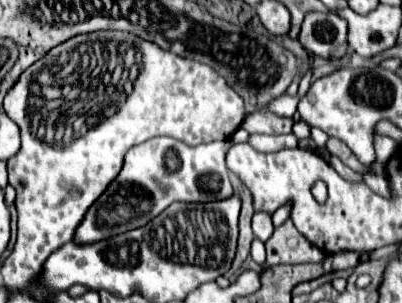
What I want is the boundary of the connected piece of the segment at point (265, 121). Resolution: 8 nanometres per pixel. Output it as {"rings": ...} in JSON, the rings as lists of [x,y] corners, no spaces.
{"rings":[[[254,112],[244,118],[242,128],[248,134],[290,134],[292,124],[292,118],[282,118],[272,112]]]}

